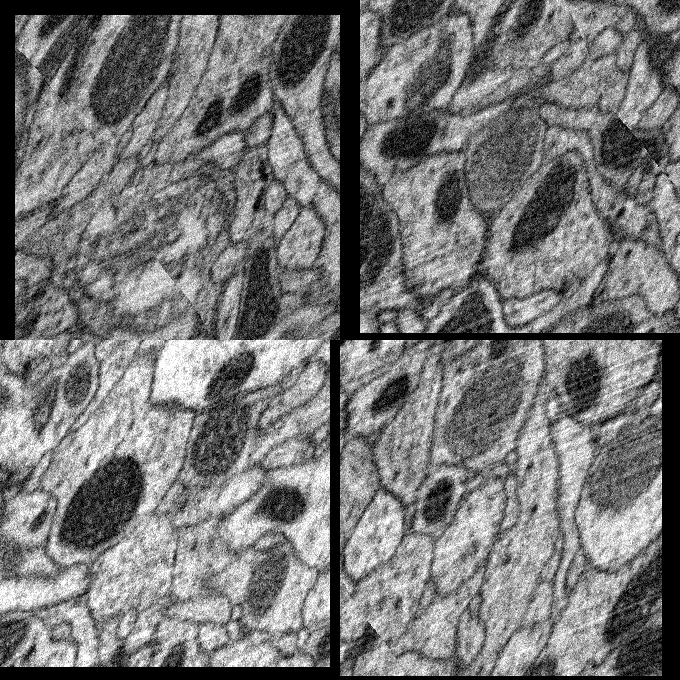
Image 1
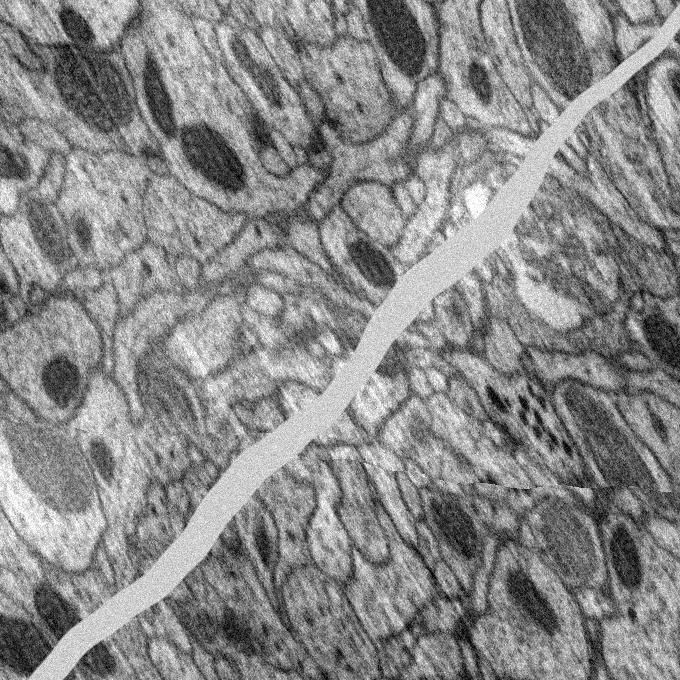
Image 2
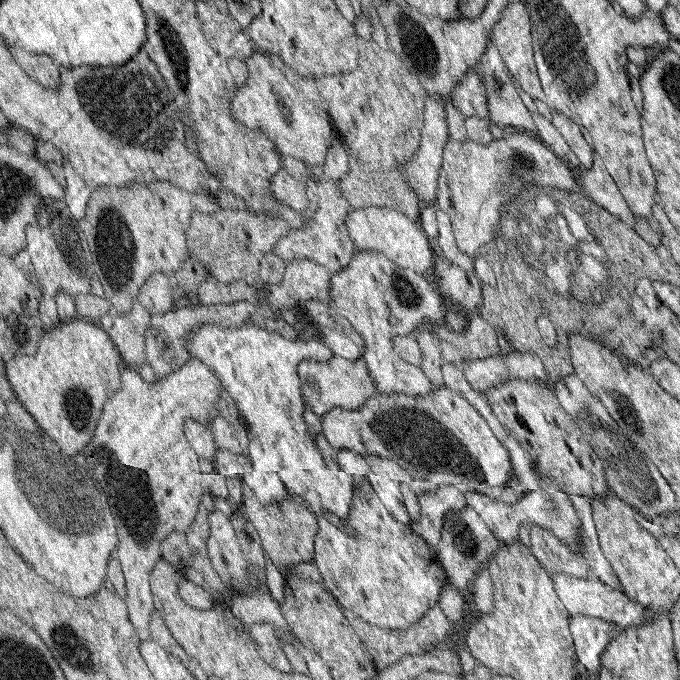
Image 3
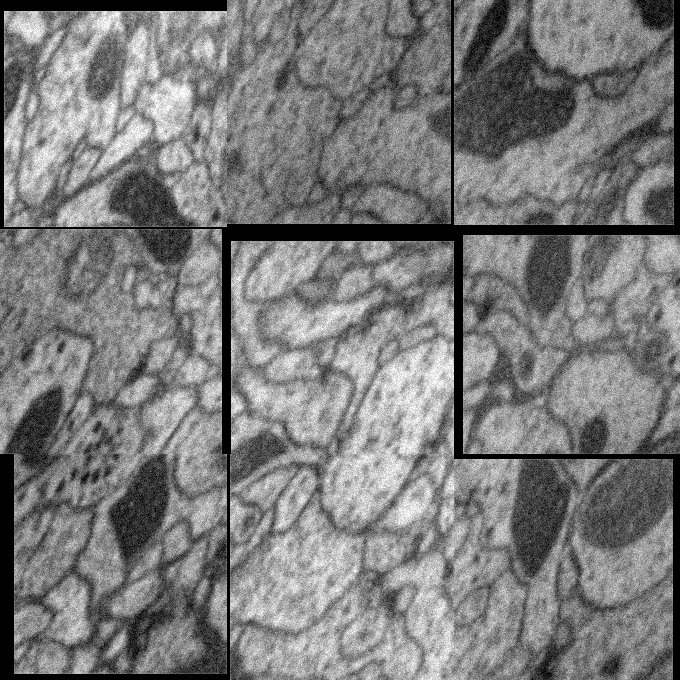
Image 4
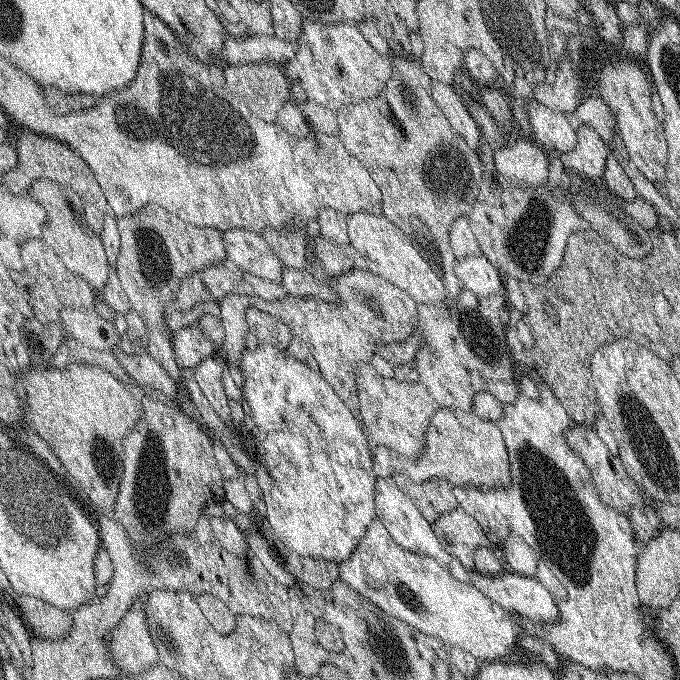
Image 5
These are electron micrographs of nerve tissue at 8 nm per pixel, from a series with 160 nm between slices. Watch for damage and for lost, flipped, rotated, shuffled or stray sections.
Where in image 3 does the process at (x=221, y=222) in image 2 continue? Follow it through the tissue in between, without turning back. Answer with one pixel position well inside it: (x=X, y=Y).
(x=231, y=246)

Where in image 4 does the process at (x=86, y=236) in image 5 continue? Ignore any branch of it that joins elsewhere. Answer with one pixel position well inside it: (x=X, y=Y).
(x=620, y=264)

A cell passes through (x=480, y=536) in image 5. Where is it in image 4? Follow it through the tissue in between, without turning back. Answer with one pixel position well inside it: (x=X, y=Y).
(x=239, y=521)

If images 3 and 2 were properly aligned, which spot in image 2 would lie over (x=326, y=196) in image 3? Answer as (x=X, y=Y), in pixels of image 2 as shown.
(x=309, y=184)

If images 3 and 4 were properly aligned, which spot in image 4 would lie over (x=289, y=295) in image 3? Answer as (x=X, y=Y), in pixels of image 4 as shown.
(x=382, y=311)

